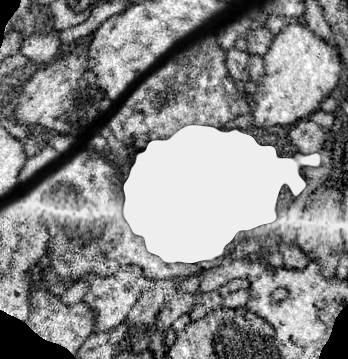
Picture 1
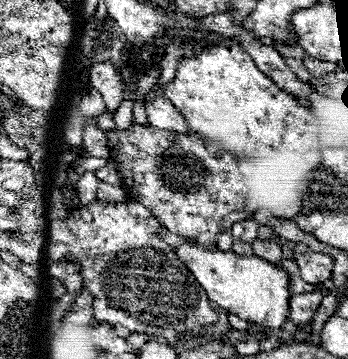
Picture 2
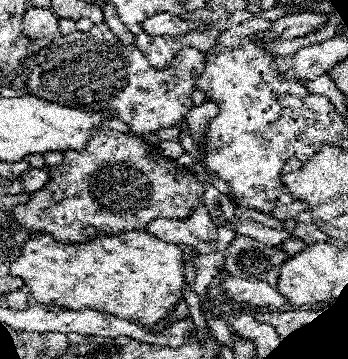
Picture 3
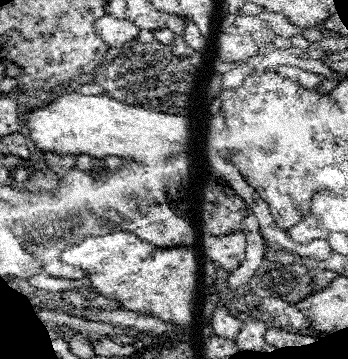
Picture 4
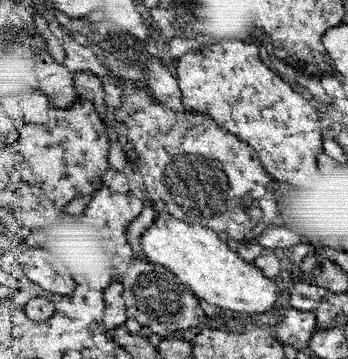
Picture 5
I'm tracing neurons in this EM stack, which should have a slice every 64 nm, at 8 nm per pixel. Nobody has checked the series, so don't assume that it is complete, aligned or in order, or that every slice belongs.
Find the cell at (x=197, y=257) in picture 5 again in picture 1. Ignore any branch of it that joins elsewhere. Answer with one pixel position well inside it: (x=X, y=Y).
(x=302, y=66)

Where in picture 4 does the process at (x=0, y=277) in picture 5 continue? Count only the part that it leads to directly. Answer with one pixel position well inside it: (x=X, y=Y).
(x=248, y=23)

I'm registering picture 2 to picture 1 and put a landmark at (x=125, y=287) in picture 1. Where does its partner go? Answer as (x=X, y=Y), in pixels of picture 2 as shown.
(x=26, y=194)

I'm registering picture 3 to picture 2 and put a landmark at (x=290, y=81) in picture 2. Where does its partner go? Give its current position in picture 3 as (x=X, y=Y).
(x=84, y=321)

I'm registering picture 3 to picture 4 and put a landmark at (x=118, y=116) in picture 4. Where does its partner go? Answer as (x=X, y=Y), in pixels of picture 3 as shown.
(x=55, y=115)

